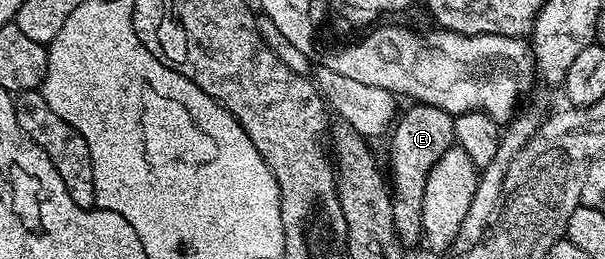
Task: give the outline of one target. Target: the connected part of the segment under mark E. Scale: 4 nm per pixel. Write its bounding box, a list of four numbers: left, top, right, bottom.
[388,103,456,241]

